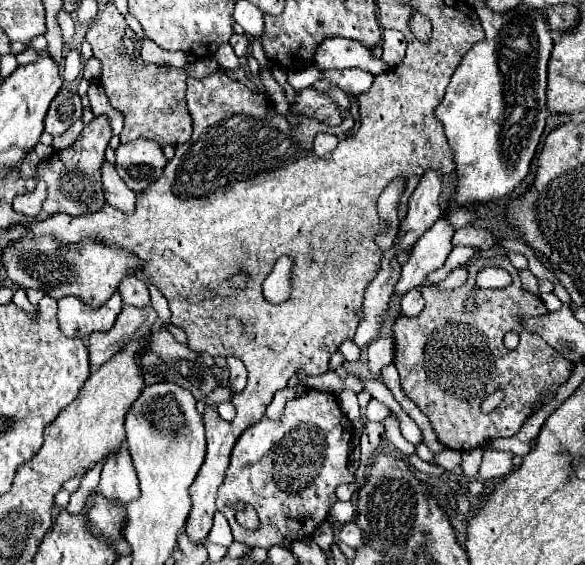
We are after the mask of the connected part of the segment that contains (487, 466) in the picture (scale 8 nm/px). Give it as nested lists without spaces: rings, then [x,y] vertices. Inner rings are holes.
[[[484,451],[484,459],[480,465],[480,479],[504,478],[512,471],[512,453],[504,451]]]

